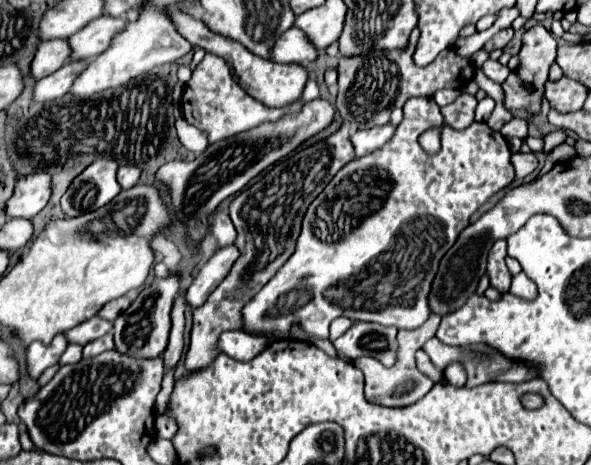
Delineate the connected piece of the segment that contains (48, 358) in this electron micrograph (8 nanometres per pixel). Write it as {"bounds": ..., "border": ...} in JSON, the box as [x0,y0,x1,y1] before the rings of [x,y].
{"bounds":[26,334,66,378],"border":[[[64,334],[56,336],[50,344],[40,344],[40,342],[32,342],[28,346],[28,352],[26,352],[26,372],[30,378],[40,378],[40,374],[48,368],[48,366],[54,366],[58,364],[58,358],[60,358],[60,352],[64,352],[66,348],[66,340],[64,340]]]}

